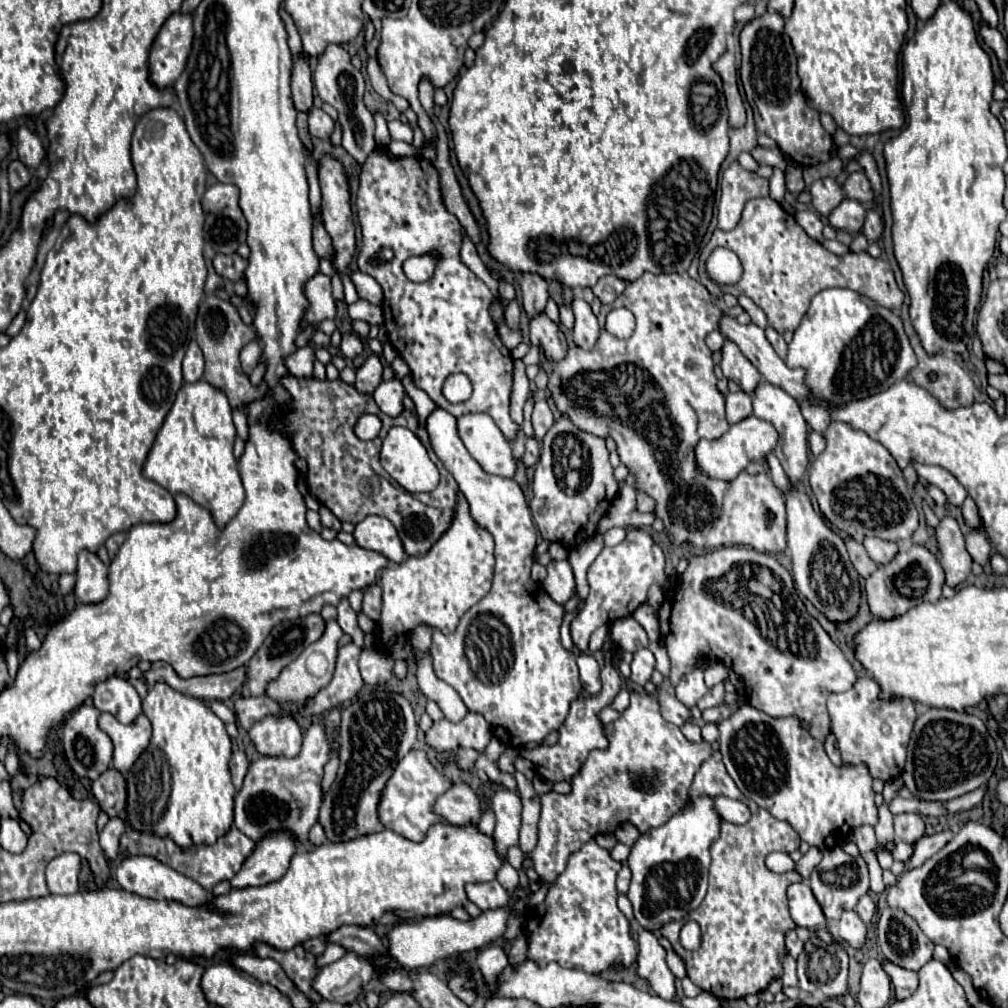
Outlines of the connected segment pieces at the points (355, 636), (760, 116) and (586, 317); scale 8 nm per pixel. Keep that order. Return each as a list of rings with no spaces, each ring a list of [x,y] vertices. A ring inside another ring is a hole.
[[[343,597],[343,601],[339,601],[337,611],[339,611],[339,615],[337,615],[339,627],[347,635],[351,635],[351,639],[353,639],[355,645],[359,645],[363,649],[365,647],[365,637],[363,637],[363,631],[357,627],[357,613],[351,609],[351,605],[349,605],[349,601],[345,597]]]
[[[775,11],[763,13],[741,29],[739,41],[743,55],[739,75],[745,97],[753,107],[757,132],[773,137],[779,149],[801,167],[829,161],[835,155],[835,143],[831,135],[821,127],[819,111],[807,105],[807,99],[801,91],[797,59],[791,41],[783,31],[783,17]]]
[[[575,299],[571,305],[575,313],[575,327],[573,327],[573,341],[581,349],[591,351],[595,341],[599,339],[601,327],[597,323],[597,317],[591,313],[591,307],[583,299]]]

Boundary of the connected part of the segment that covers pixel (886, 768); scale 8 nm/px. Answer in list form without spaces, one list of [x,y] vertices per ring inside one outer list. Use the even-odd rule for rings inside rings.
[[[859,677],[849,691],[831,693],[827,709],[831,717],[831,731],[835,733],[845,765],[867,765],[873,779],[893,781],[901,777],[905,767],[905,751],[913,721],[917,719],[915,705],[909,699],[883,703],[877,699],[879,687],[871,677]]]

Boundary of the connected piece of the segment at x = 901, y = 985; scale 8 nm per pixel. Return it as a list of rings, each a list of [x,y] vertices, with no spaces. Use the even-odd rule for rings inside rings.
[[[887,959],[881,961],[885,973],[891,977],[891,983],[895,985],[895,993],[897,993],[897,999],[905,999],[909,997],[917,985],[919,985],[919,979],[917,979],[917,973],[915,971],[909,971],[909,969],[903,969]]]

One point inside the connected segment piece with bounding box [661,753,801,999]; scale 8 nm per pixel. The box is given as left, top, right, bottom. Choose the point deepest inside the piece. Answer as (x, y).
(741, 947)

